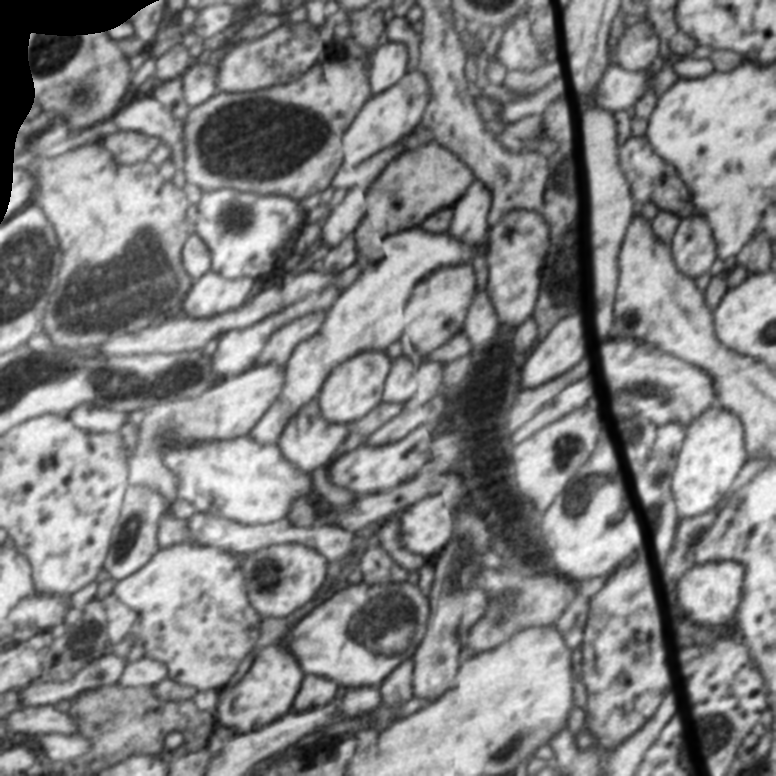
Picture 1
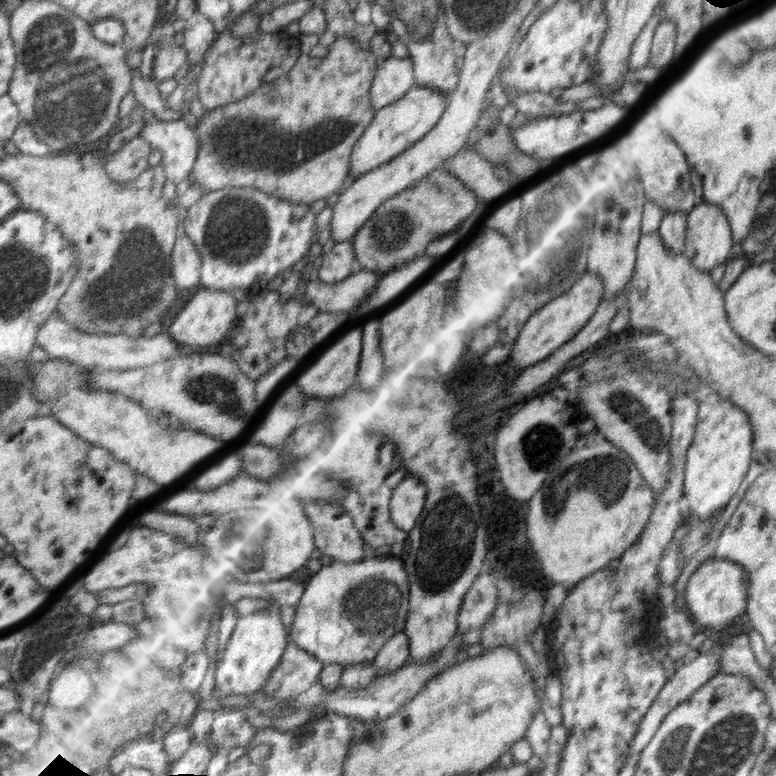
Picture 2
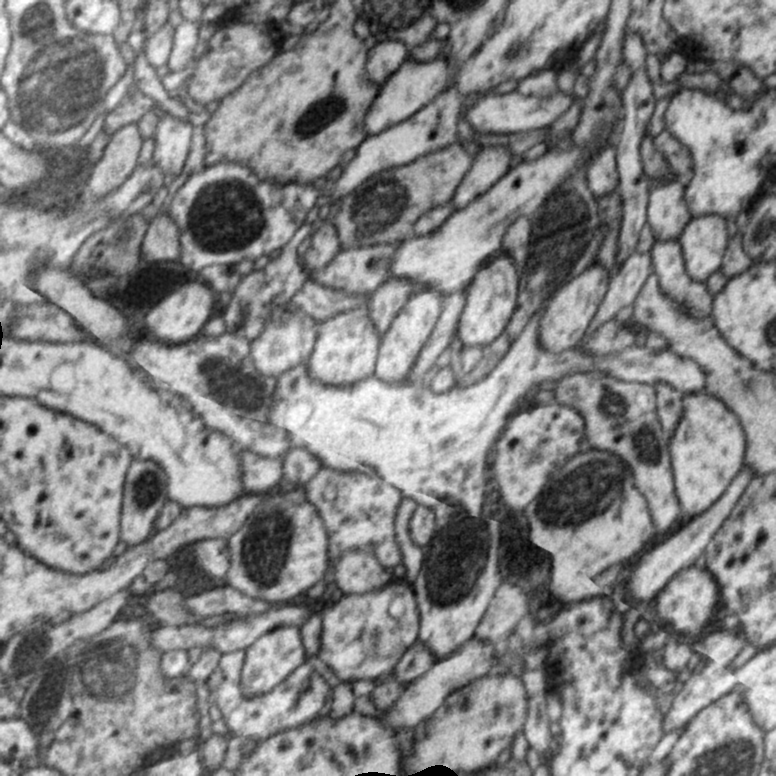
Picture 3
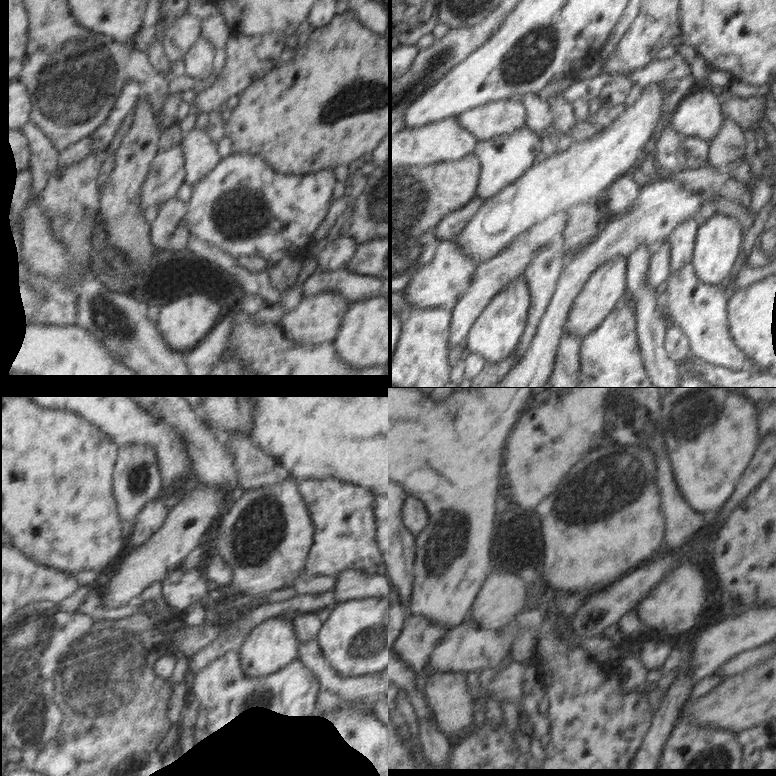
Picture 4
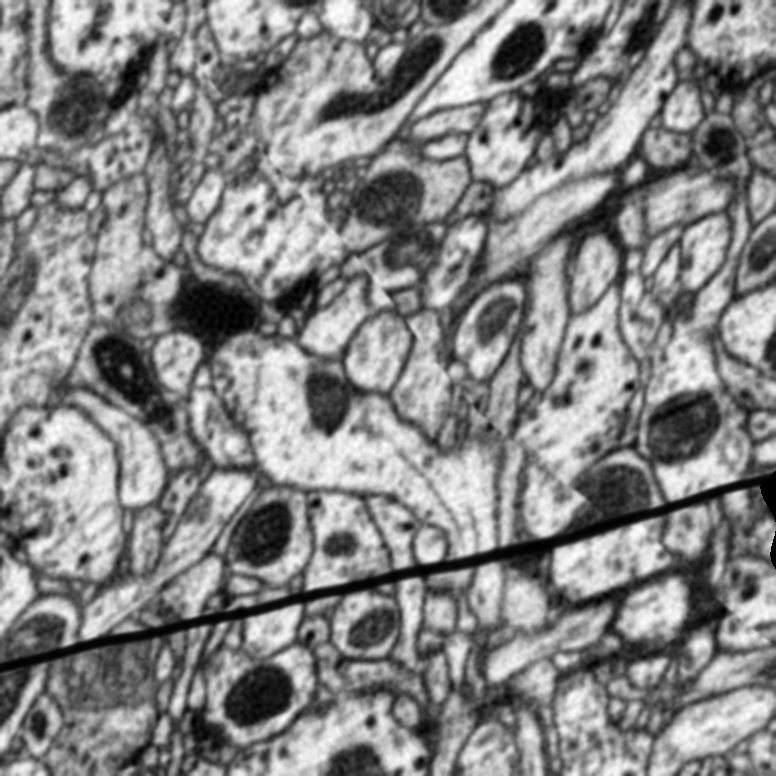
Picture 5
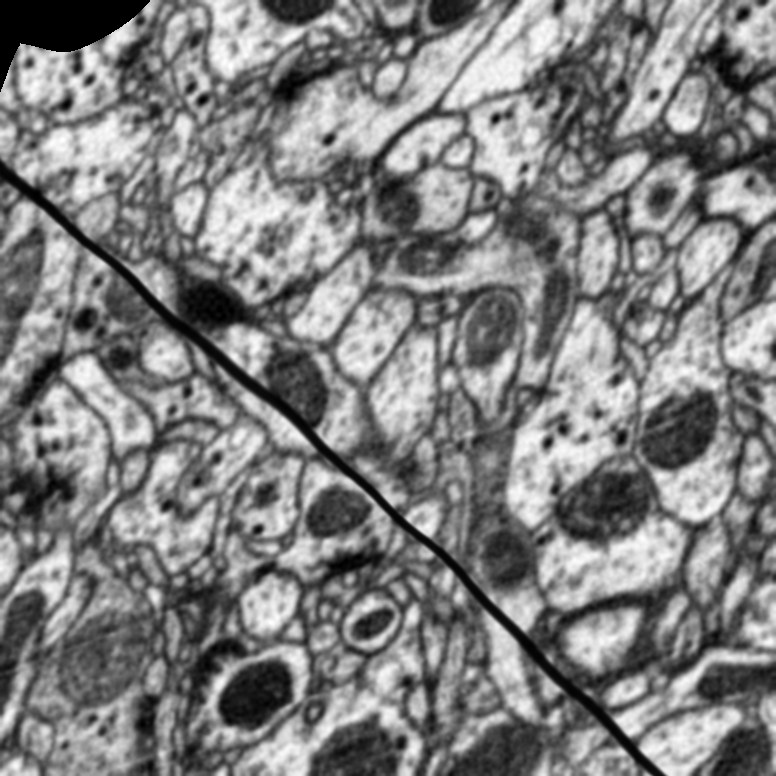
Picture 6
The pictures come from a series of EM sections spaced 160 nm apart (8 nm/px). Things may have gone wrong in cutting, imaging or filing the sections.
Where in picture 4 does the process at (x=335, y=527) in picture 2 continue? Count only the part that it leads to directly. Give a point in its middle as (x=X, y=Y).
(x=354, y=584)

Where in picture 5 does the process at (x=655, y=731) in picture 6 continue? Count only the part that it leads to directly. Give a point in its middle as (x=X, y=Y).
(x=709, y=728)

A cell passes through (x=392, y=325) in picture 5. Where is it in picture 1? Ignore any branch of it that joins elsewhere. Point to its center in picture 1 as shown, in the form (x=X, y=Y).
(x=351, y=391)

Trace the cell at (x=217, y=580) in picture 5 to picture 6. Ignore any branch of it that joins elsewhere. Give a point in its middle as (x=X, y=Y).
(x=151, y=516)

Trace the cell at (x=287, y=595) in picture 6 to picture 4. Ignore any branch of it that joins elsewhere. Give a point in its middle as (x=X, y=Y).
(x=273, y=645)

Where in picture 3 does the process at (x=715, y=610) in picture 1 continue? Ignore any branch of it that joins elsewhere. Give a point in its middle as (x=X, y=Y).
(x=688, y=600)

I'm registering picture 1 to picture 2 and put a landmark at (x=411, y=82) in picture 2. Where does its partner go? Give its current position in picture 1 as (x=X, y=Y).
(x=417, y=58)

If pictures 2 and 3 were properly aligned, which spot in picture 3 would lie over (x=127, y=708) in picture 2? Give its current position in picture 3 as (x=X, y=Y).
(x=143, y=729)

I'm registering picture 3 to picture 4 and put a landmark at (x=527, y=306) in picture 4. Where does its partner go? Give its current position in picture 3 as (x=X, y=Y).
(x=514, y=301)

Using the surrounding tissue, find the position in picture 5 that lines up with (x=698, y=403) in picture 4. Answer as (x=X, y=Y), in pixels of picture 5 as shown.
(x=694, y=413)

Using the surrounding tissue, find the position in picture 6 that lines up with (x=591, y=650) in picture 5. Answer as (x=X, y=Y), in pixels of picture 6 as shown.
(x=577, y=662)

